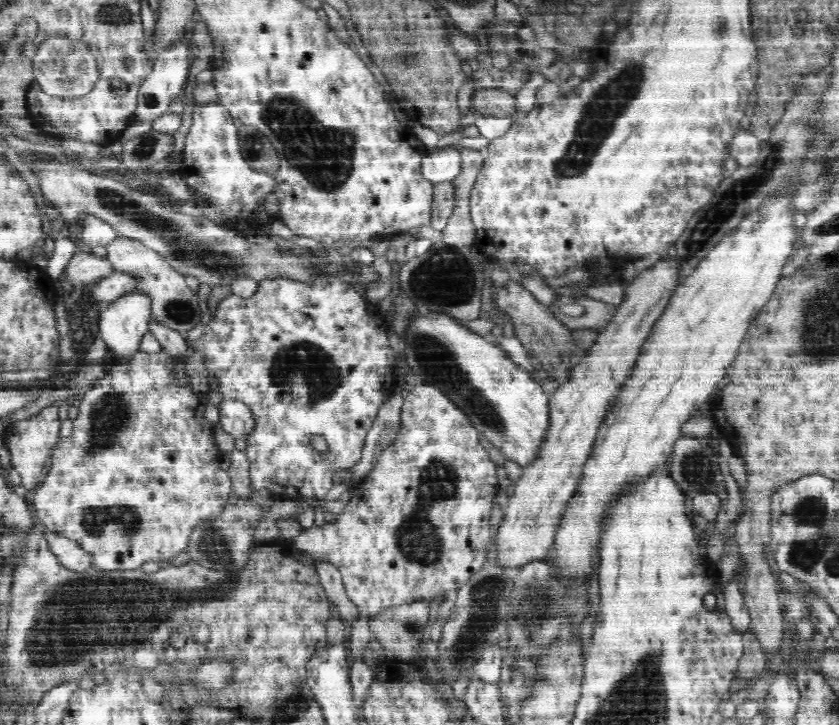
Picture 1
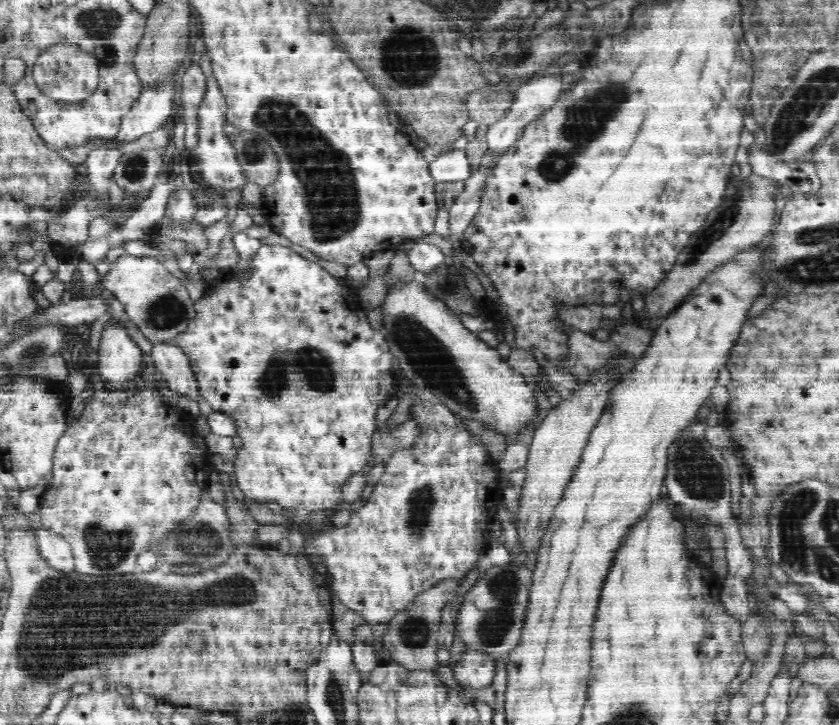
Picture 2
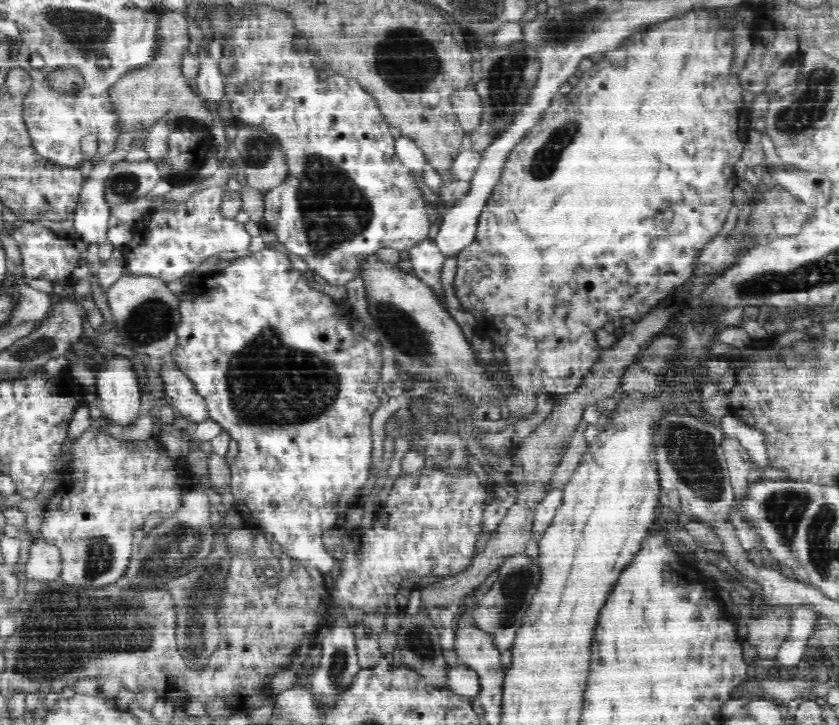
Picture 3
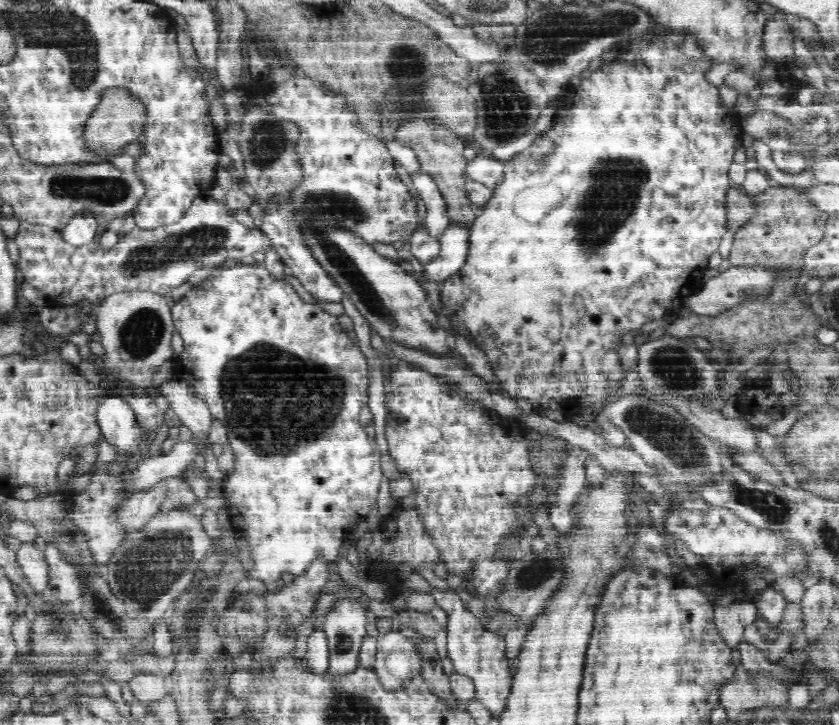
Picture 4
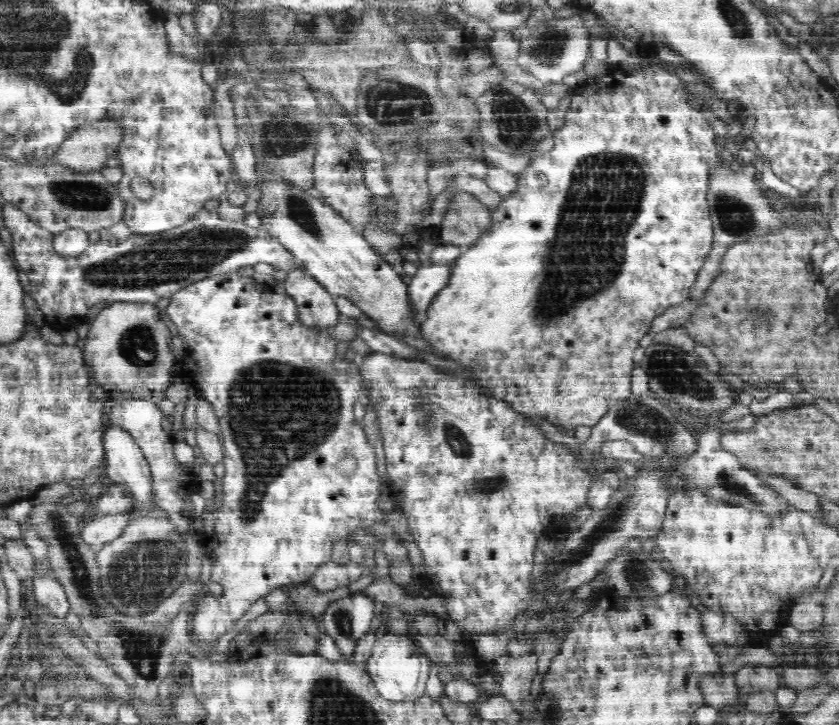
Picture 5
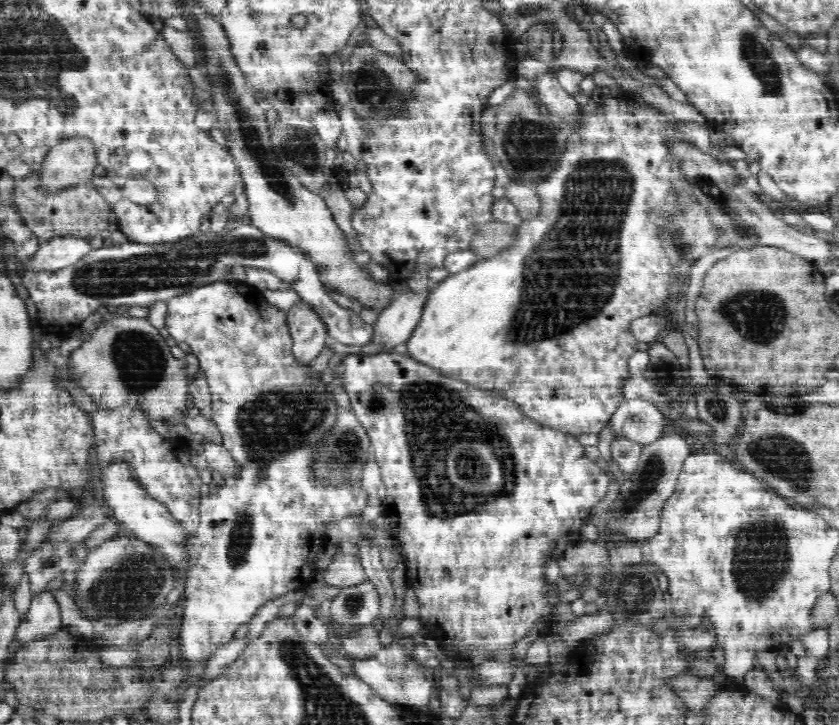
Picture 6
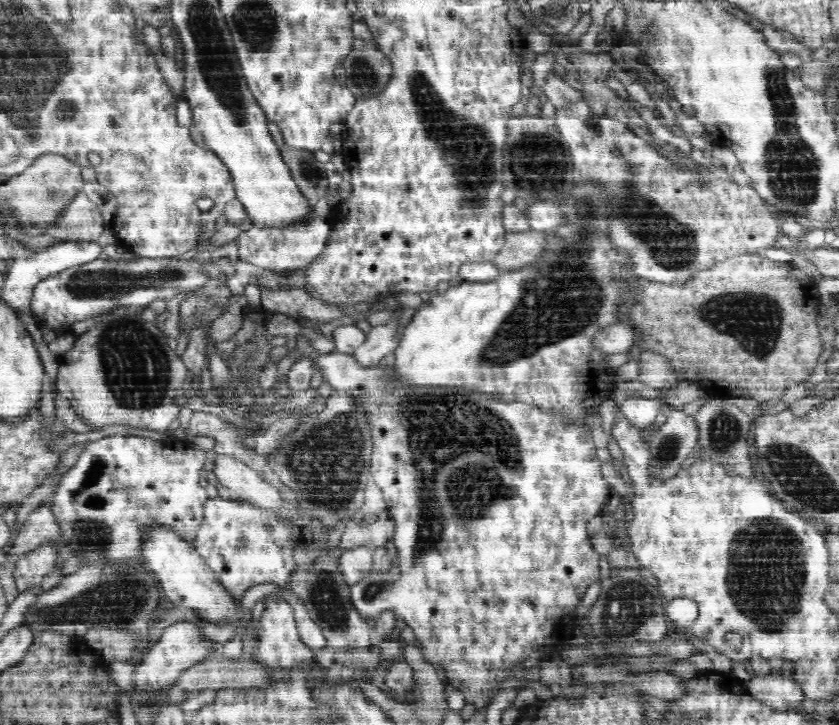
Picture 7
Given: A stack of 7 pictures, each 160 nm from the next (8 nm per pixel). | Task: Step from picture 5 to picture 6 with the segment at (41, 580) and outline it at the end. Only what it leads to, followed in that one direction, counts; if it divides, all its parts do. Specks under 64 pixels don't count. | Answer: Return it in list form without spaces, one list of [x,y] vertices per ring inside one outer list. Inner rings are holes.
[[[44,589],[34,593],[30,608],[16,629],[14,649],[28,642],[44,639],[62,627],[60,607],[54,595]]]

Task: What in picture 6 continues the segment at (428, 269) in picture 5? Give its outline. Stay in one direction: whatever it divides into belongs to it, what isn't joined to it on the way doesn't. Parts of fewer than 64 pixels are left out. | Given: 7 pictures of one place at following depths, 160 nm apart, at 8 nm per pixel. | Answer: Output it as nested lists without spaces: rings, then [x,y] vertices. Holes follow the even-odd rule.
[[[403,289],[393,304],[380,311],[374,328],[374,341],[371,346],[402,349],[416,326],[420,323],[421,314],[428,297],[406,292]]]

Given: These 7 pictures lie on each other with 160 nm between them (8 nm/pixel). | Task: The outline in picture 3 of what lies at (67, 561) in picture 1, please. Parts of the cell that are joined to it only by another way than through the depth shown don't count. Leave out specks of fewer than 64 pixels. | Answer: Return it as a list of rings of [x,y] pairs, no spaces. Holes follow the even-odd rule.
[[[39,538],[23,555],[26,575],[38,581],[54,580],[61,571],[60,551],[50,540]]]

